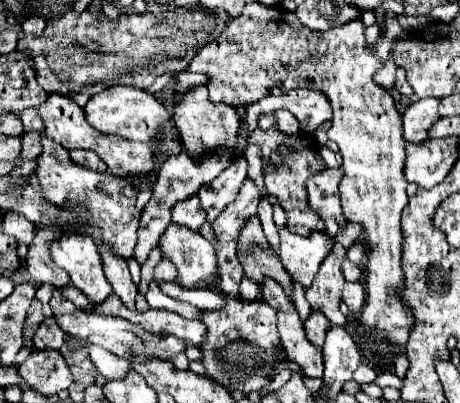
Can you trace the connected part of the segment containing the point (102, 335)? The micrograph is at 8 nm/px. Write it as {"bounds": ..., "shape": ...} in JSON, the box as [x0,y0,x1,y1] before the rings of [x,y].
{"bounds":[50,291,188,369],"shape":[[[54,291],[52,299],[50,299],[50,307],[54,311],[56,323],[60,325],[60,329],[64,333],[70,333],[82,341],[100,345],[110,353],[118,353],[118,357],[126,357],[126,361],[134,361],[134,357],[138,357],[138,361],[142,361],[142,357],[162,357],[162,361],[170,361],[176,369],[188,369],[188,357],[184,353],[184,345],[182,345],[182,341],[178,341],[178,337],[174,337],[170,333],[166,333],[166,335],[150,333],[150,331],[142,329],[140,325],[134,325],[120,317],[108,317],[108,315],[80,311],[70,301],[66,301],[62,297],[62,293],[58,293],[58,291]]]}

